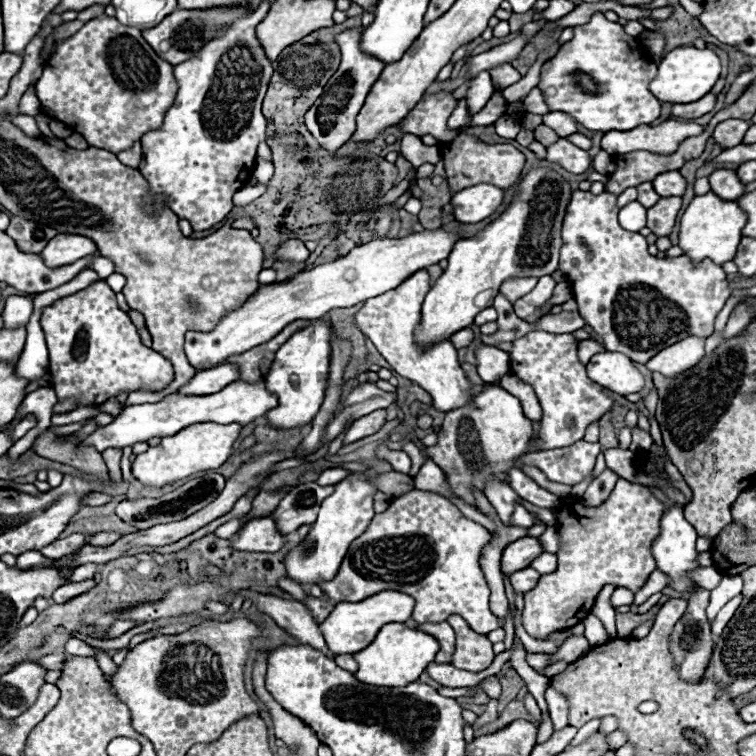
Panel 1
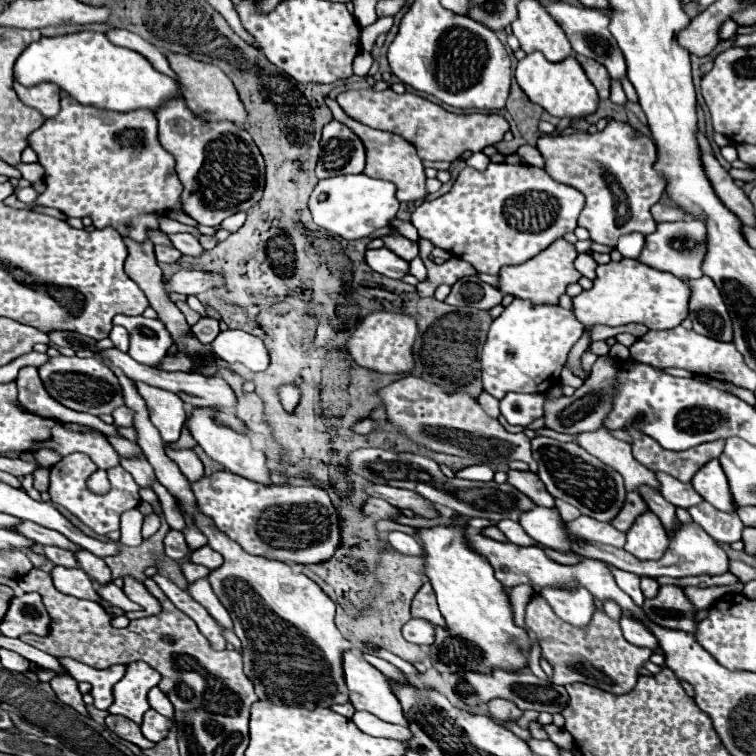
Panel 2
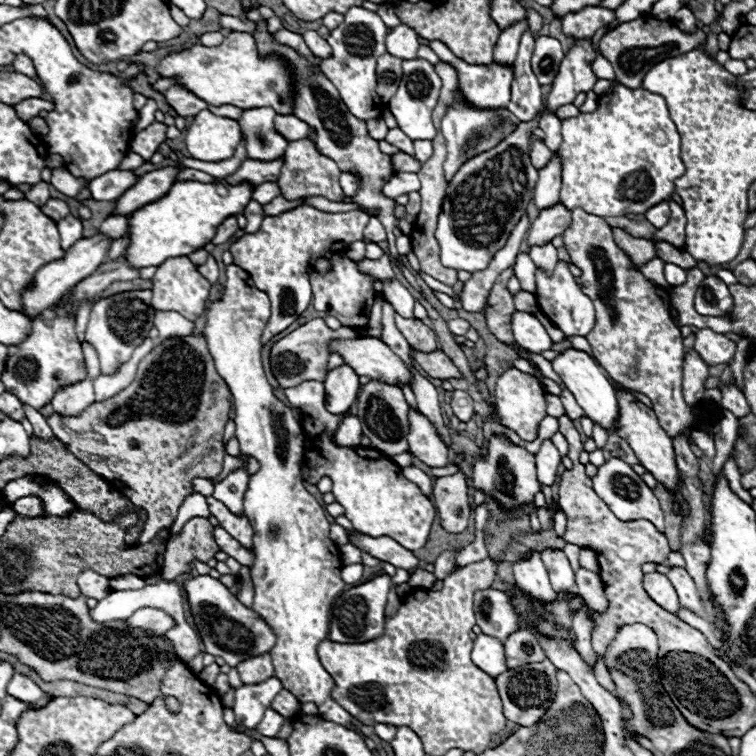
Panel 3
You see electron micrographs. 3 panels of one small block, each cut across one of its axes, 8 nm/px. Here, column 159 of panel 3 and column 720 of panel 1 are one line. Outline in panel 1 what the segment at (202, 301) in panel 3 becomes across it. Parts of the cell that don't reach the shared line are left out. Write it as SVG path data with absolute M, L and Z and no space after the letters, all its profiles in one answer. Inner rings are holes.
M576 190L564 216L562 238L564 246L560 250L558 270L566 274L566 280L572 286L580 316L586 320L586 324L592 328L592 332L606 350L622 352L630 360L640 364L646 364L652 354L658 354L662 348L672 346L688 336L698 336L706 340L714 330L714 320L718 312L724 308L728 296L732 294L726 282L726 274L720 266L712 262L700 262L700 266L692 266L690 258L686 256L650 256L646 250L646 238L638 232L628 232L618 224L616 194L602 192L594 196L590 192Z

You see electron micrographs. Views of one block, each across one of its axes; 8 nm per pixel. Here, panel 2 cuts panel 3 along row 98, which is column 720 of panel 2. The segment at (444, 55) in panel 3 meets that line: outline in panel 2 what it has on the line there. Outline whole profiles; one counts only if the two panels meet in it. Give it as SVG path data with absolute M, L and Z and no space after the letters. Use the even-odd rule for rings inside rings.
M710 460L708 464L704 464L694 474L690 484L706 502L716 506L718 510L724 510L724 512L736 510L732 508L732 496L728 496L728 480L724 480L724 470L720 468L718 460Z

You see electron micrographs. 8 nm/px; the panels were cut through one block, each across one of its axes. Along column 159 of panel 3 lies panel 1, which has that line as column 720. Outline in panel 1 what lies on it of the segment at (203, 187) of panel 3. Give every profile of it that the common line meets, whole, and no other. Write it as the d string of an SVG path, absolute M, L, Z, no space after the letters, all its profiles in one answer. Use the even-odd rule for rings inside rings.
M714 192L694 196L694 200L680 218L678 246L682 248L684 256L688 256L694 264L700 264L702 260L710 258L714 264L722 266L724 262L730 262L736 254L738 242L742 238L740 226L744 226L744 212L740 210L738 202L720 200Z

